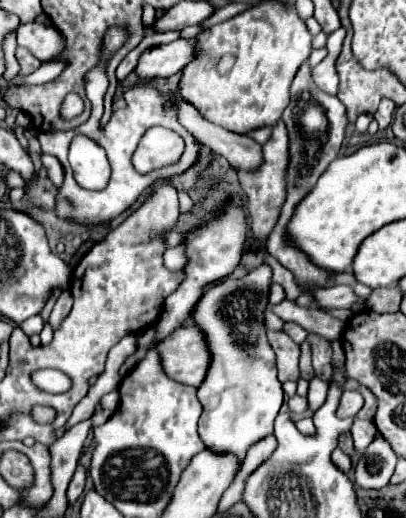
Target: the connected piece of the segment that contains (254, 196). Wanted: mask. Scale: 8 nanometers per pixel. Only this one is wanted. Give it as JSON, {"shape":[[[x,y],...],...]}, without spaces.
{"shape":[[[274,126],[270,140],[264,144],[264,164],[256,172],[238,172],[240,184],[248,194],[248,212],[252,216],[252,230],[260,242],[264,242],[274,228],[280,206],[286,200],[286,166],[288,166],[288,134],[286,126]]]}

